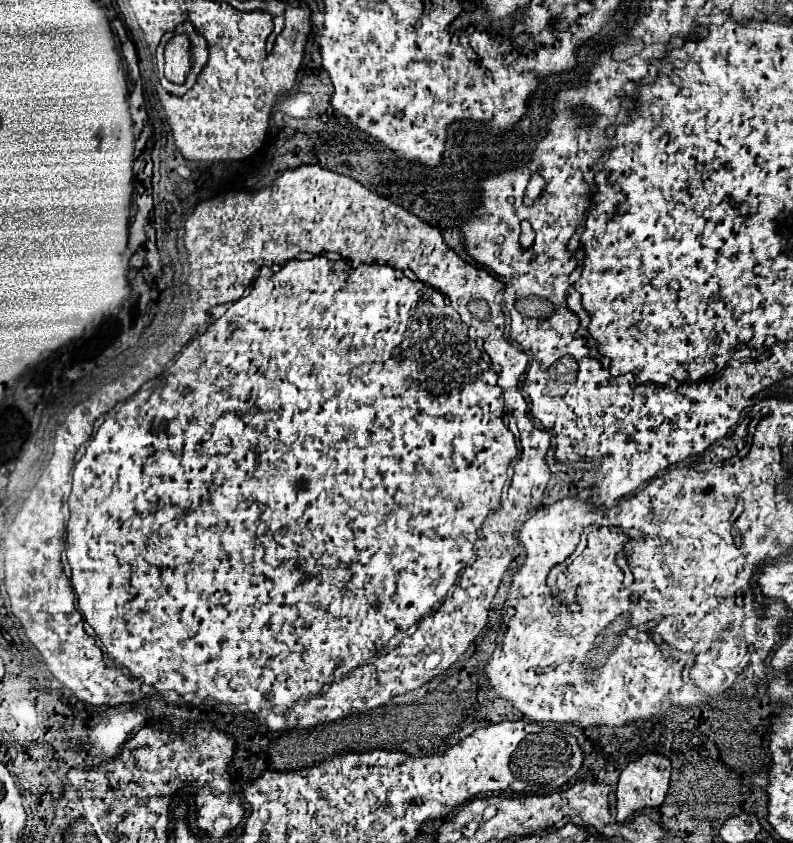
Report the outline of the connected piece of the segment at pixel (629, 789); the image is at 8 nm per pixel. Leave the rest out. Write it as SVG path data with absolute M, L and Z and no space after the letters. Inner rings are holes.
M646 754L630 762L618 780L616 820L626 822L638 810L660 806L668 792L670 772L670 760L660 754Z

